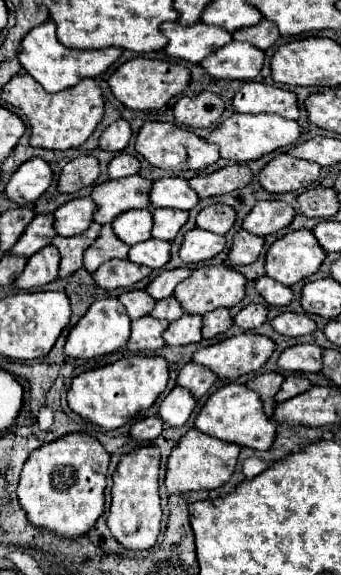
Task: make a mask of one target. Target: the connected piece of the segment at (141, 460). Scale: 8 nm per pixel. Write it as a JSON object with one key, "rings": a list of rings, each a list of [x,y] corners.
{"rings":[[[141,446],[125,454],[113,472],[111,488],[111,508],[107,516],[107,526],[117,542],[129,550],[149,550],[155,546],[161,522],[161,502],[159,502],[159,448]]]}

